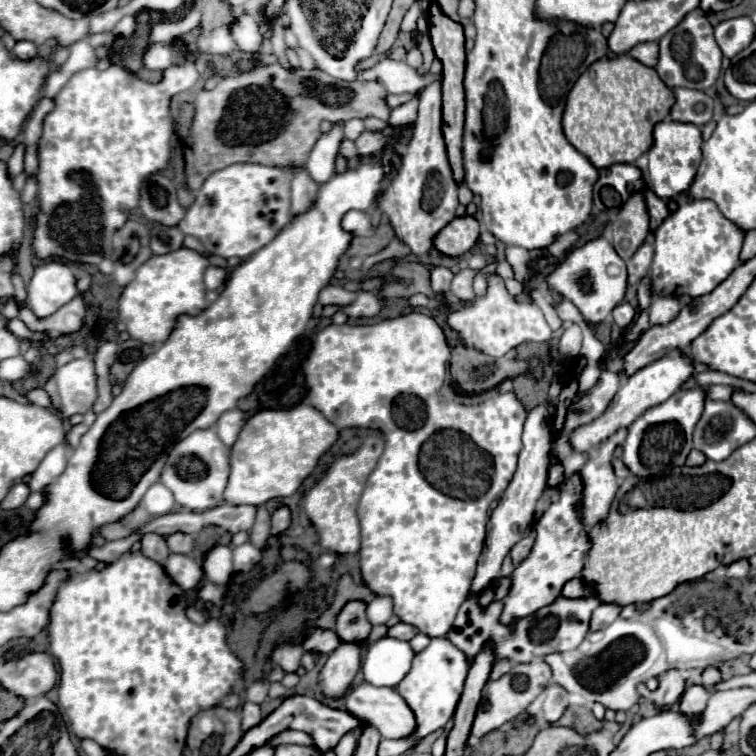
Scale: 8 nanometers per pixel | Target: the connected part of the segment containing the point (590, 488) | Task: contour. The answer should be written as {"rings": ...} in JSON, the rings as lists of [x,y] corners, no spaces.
{"rings":[[[619,429],[614,436],[602,442],[594,456],[588,458],[588,462],[580,468],[582,480],[586,490],[582,492],[582,520],[587,529],[594,524],[606,520],[610,512],[610,504],[614,502],[614,496],[618,492],[616,474],[612,468],[612,454],[620,441],[625,441],[627,429]]]}

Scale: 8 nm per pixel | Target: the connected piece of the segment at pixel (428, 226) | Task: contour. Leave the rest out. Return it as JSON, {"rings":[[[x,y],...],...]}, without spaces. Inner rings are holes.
{"rings":[[[436,80],[428,84],[420,94],[412,140],[402,156],[402,166],[396,178],[386,186],[386,192],[380,200],[380,210],[390,218],[396,238],[404,242],[414,256],[428,256],[436,252],[436,234],[456,218],[456,206],[458,186],[452,178],[442,138],[442,84]]]}

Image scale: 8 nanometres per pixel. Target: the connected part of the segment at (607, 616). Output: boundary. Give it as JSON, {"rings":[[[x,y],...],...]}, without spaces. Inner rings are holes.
{"rings":[[[600,604],[594,614],[592,614],[592,620],[590,620],[590,630],[602,630],[606,628],[608,624],[612,624],[622,612],[622,606],[618,604]]]}

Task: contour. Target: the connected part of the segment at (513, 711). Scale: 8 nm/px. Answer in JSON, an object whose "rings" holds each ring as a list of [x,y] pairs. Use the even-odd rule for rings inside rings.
{"rings":[[[534,660],[534,662],[528,662],[528,664],[516,664],[508,674],[504,674],[498,680],[492,680],[486,686],[484,700],[478,706],[478,712],[476,712],[476,718],[474,718],[470,734],[482,738],[484,734],[488,734],[492,730],[498,730],[506,722],[514,720],[544,690],[544,686],[550,682],[550,676],[552,676],[550,666],[546,662],[542,662],[542,660]]]}

